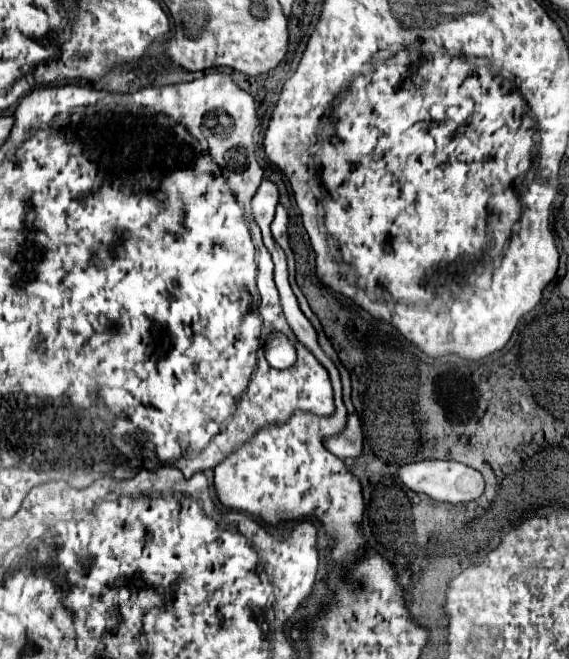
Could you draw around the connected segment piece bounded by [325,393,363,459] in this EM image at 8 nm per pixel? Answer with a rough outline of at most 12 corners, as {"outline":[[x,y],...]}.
{"outline":[[345,393],[349,409],[343,435],[327,439],[325,445],[339,459],[363,453],[361,421]]}

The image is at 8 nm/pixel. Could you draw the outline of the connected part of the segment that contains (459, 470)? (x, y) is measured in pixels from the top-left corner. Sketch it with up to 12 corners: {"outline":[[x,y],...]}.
{"outline":[[457,461],[399,469],[403,483],[437,501],[469,503],[485,479]]}

